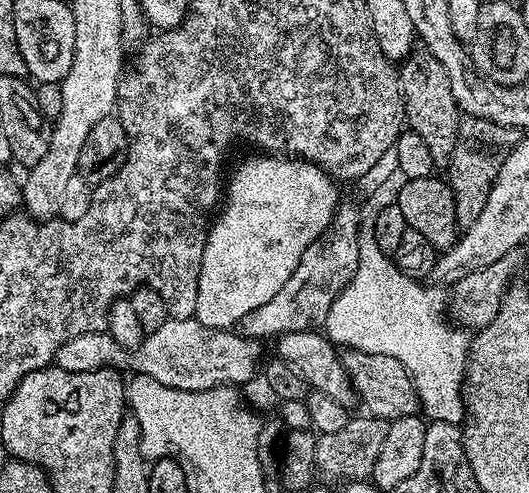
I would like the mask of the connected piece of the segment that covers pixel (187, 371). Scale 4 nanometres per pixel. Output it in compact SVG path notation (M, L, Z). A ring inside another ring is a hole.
M170 317L156 331L145 334L140 347L134 350L120 347L107 332L82 333L62 344L54 361L57 368L66 373L116 369L121 373L148 375L174 390L198 393L219 387L240 387L242 383L252 380L257 369L258 372L260 369L261 345L257 338L244 337L231 330L205 327L193 317Z

